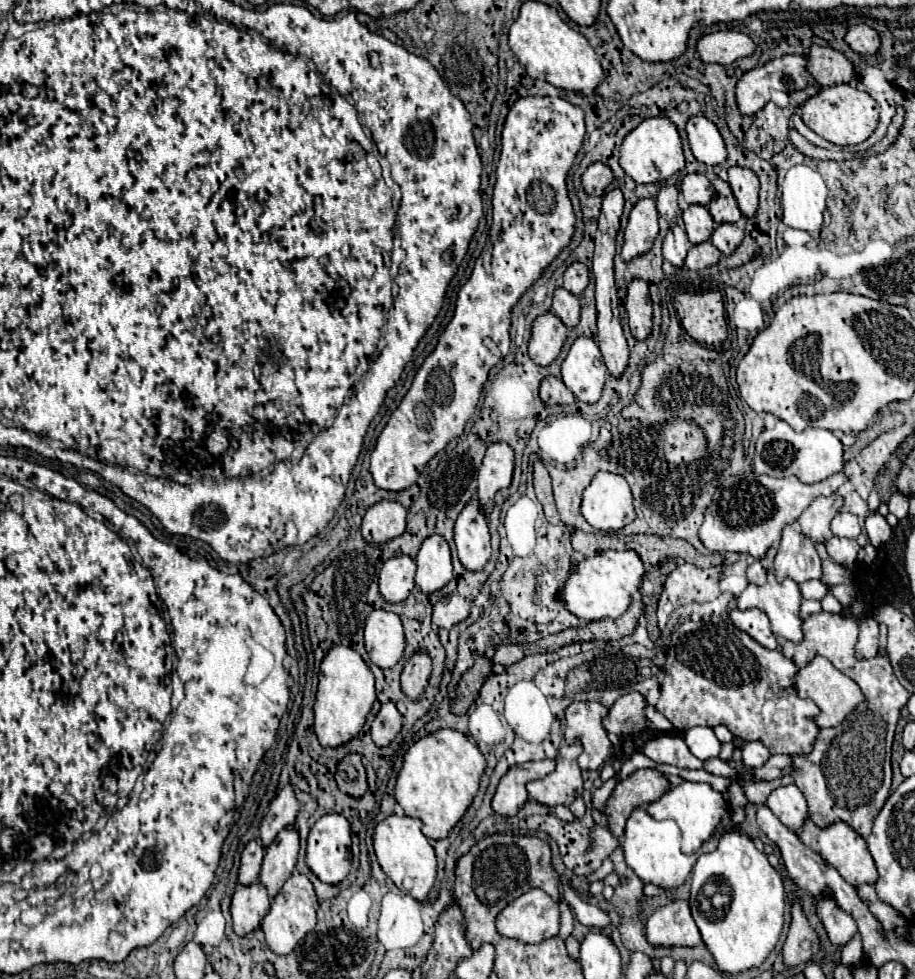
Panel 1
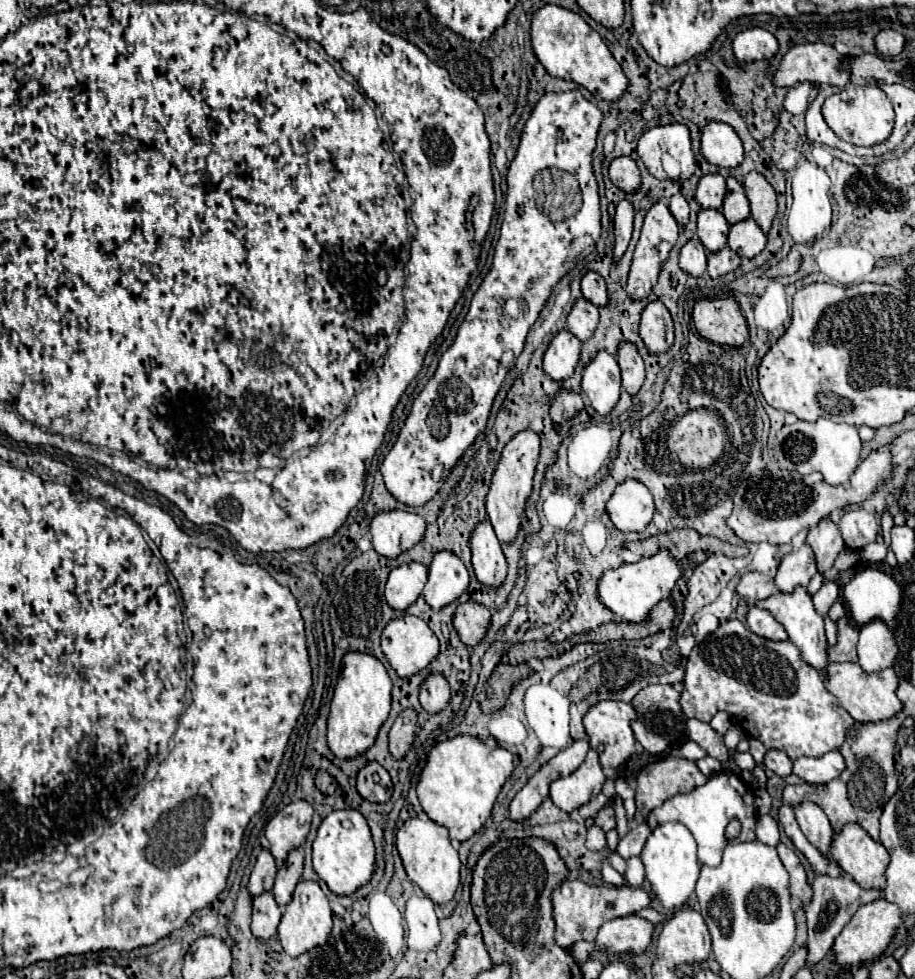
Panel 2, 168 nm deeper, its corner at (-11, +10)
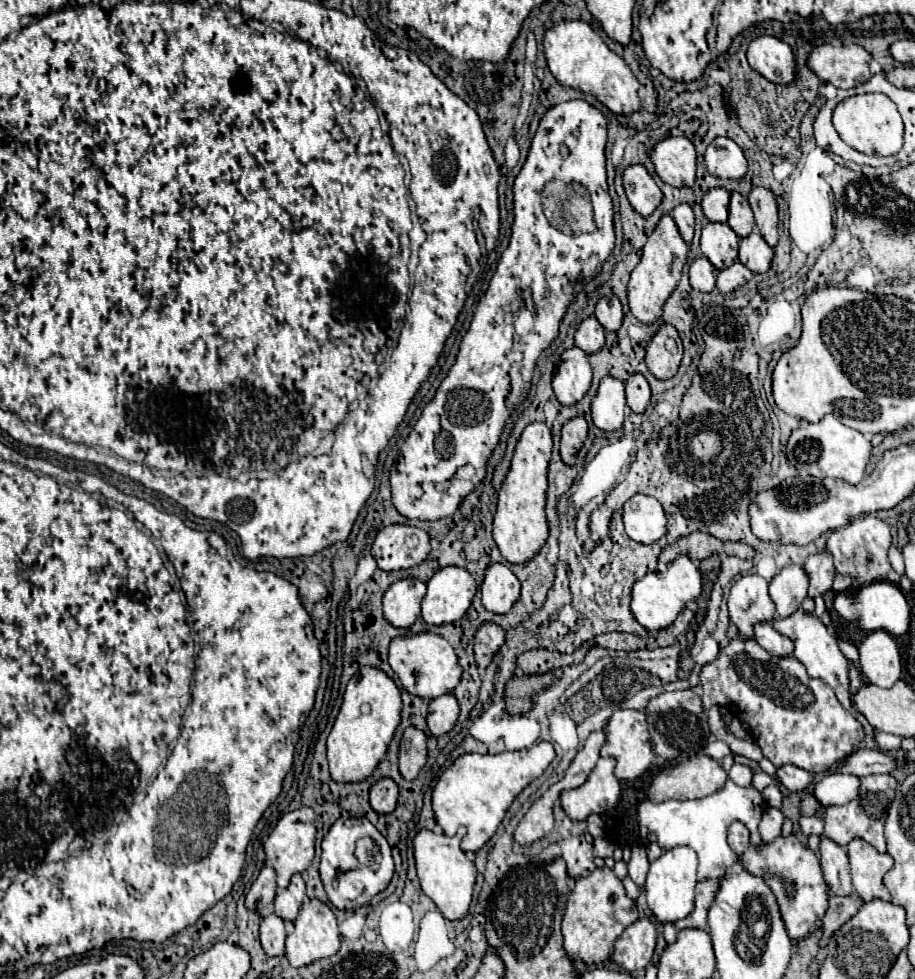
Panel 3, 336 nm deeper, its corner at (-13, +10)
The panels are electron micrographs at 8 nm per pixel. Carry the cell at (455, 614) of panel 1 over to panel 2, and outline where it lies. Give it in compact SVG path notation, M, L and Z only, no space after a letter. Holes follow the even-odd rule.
M469 600L469 602L457 606L453 624L459 632L461 642L467 648L475 648L483 640L483 636L487 634L489 626L491 626L491 612L489 612L489 608Z

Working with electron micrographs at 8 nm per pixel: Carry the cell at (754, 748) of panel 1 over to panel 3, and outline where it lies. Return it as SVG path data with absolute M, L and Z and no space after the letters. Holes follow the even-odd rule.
M779 766L777 778L781 780L785 788L795 790L795 792L803 792L813 780L813 776L807 770L799 770L797 766Z

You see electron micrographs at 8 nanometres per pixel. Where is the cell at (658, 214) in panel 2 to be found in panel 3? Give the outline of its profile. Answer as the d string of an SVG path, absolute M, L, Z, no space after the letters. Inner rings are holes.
M663 214L661 220L657 222L655 230L649 234L647 244L643 246L641 260L635 266L635 270L631 272L629 286L627 286L629 308L637 320L649 324L661 316L661 308L663 308L665 300L669 298L669 294L673 292L673 288L677 286L677 282L681 278L681 270L687 260L687 252L689 252L689 246L683 242L679 228L675 226L675 220L669 214Z

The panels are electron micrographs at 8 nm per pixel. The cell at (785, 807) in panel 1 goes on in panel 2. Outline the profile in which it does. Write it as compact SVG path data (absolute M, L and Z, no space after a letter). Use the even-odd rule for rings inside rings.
M803 802L801 806L795 808L795 816L797 822L803 830L803 834L807 836L807 840L825 856L829 858L831 852L831 840L833 840L833 828L829 824L829 820L825 818L825 812L813 804L813 802Z

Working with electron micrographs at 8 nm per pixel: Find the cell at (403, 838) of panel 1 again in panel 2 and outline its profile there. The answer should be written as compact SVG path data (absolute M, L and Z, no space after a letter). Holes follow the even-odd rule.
M427 816L409 818L397 832L397 850L409 878L425 892L425 896L429 896L435 904L453 900L461 878L461 860L457 850L451 846L449 834L443 826L429 820Z

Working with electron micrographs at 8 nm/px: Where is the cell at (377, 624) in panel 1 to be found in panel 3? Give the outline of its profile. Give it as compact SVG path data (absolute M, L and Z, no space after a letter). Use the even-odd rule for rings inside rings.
M417 632L417 634L393 638L389 646L389 666L399 676L403 688L409 694L421 696L425 700L451 692L457 686L459 676L461 676L455 650L443 636L433 634L433 632Z

